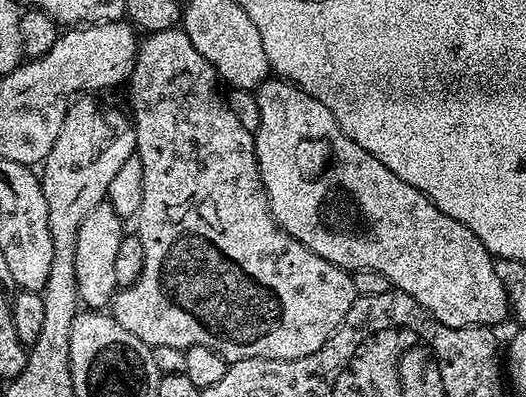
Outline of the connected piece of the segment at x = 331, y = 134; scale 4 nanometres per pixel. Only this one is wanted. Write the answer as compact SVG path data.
M270 77L257 88L255 94L261 118L259 129L255 133L259 173L265 186L271 213L277 224L288 235L295 237L295 241L299 241L307 249L311 249L311 253L331 261L331 265L341 267L344 271L383 273L383 277L387 277L396 290L410 295L427 314L432 315L433 318L448 327L493 327L498 325L497 323L503 322L505 318L507 320L510 318L509 298L503 289L503 281L499 281L499 277L495 273L494 256L489 254L483 241L479 241L479 237L475 237L475 233L471 233L471 229L467 229L467 225L455 221L455 217L447 217L447 213L439 210L419 189L415 189L415 185L407 185L407 181L395 177L395 173L391 173L391 169L387 169L387 165L383 165L383 161L371 157L371 153L367 153L367 149L355 145L355 141L351 141L351 137L347 137L347 133L343 133L343 129L339 125L339 121L335 121L331 109L327 109L327 105L315 101L315 97L308 95L302 87L296 87L288 79Z

